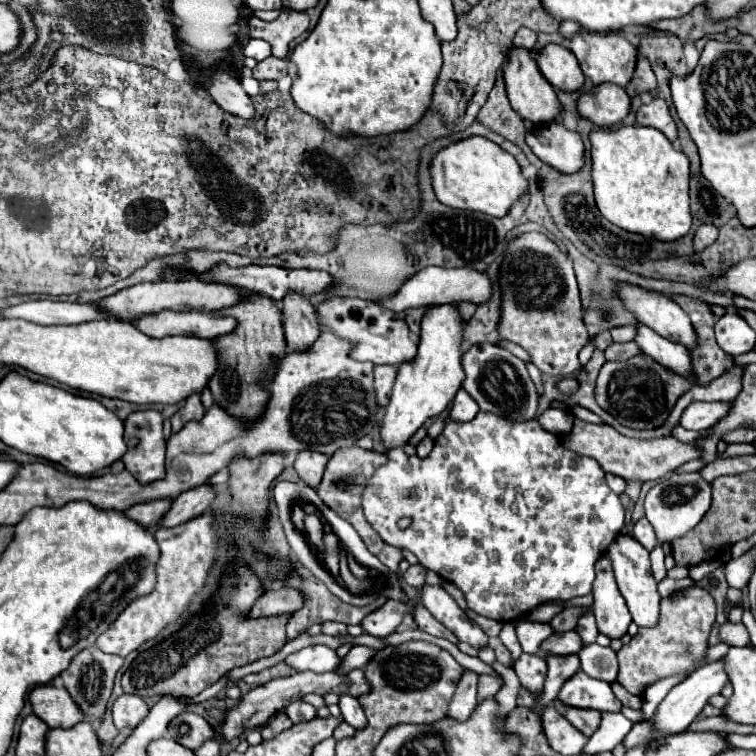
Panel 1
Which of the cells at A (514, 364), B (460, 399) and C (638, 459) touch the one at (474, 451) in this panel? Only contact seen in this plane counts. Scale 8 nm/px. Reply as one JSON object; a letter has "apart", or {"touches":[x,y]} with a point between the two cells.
{"A":{"touches":[507,418]},"B":{"touches":[464,421]},"C":{"touches":[583,454]}}

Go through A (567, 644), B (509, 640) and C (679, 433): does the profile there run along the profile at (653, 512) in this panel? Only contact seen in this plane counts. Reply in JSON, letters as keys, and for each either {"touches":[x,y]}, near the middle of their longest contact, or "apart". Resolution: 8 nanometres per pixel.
{"A":"apart","B":"apart","C":"apart"}

